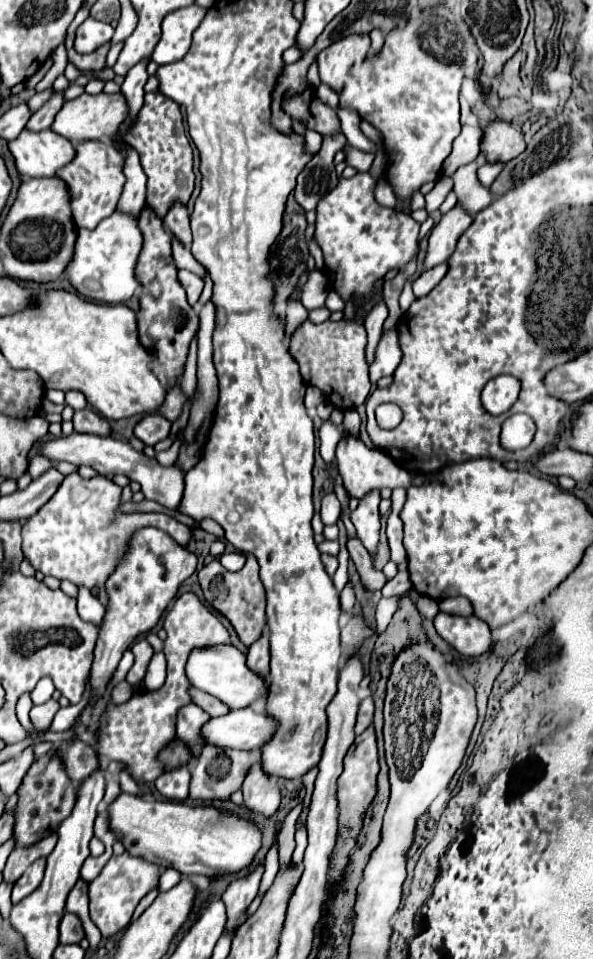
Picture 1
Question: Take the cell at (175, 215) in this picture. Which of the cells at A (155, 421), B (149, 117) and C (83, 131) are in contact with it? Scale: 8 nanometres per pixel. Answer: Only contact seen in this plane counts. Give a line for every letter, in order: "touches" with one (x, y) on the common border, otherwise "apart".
A: apart
B: touches (172, 207)
C: apart

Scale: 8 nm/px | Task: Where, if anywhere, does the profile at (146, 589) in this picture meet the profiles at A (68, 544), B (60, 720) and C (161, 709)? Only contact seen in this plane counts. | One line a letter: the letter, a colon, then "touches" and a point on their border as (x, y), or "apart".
A: touches (126, 549)
B: touches (90, 688)
C: touches (167, 607)

